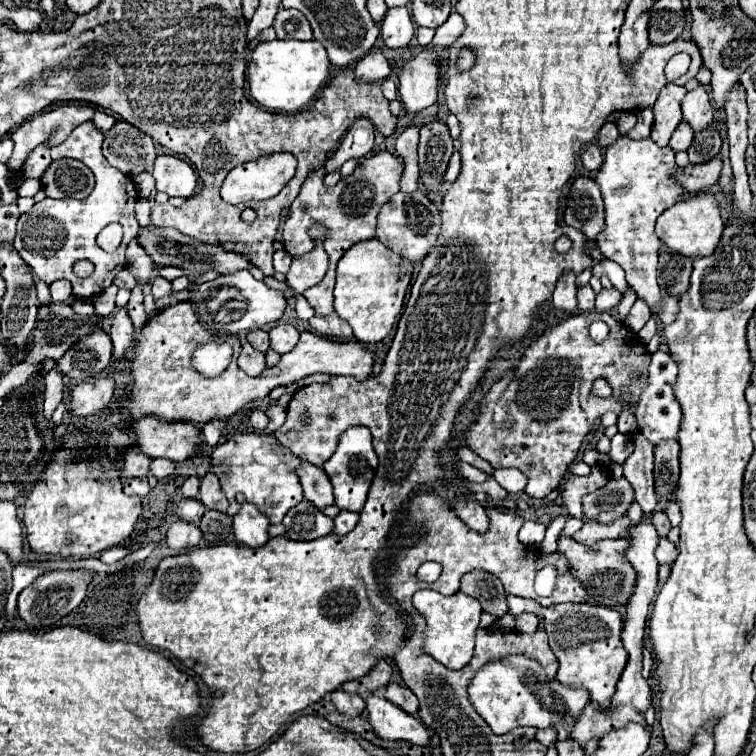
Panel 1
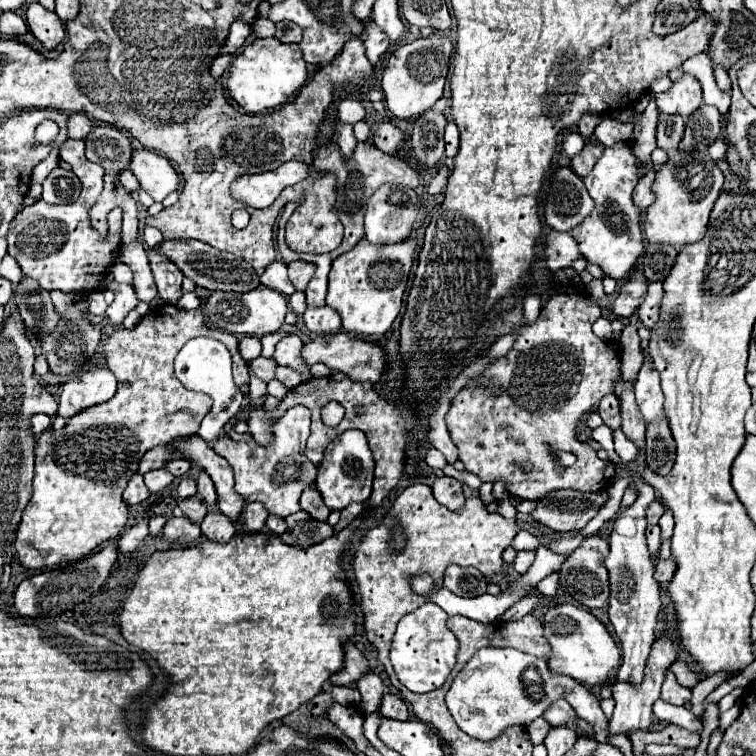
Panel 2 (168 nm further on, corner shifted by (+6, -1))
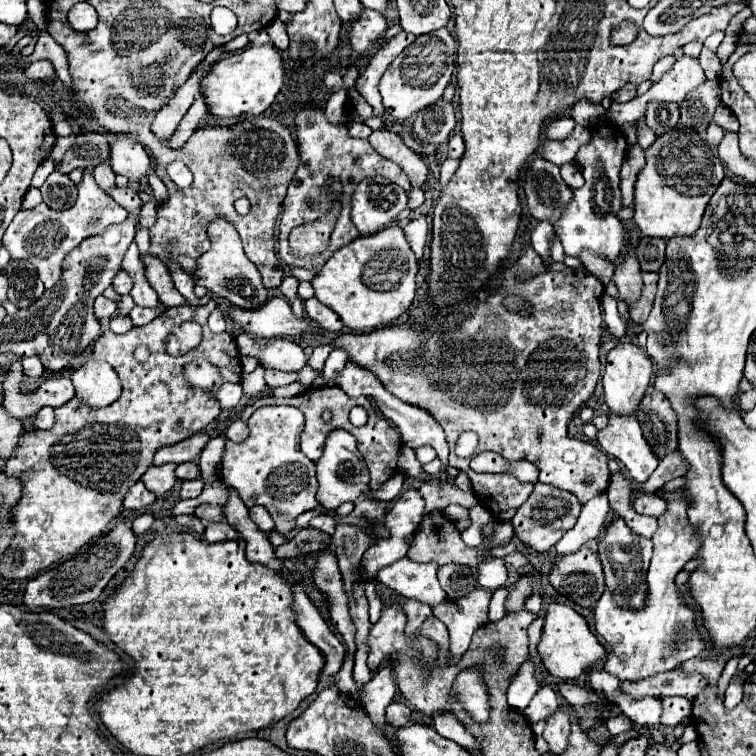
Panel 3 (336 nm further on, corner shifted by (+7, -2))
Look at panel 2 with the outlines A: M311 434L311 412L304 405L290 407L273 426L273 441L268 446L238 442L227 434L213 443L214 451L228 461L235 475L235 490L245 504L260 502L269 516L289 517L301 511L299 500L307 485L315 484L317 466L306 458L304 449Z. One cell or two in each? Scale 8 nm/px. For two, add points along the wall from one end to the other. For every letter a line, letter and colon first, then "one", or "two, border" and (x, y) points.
A: one

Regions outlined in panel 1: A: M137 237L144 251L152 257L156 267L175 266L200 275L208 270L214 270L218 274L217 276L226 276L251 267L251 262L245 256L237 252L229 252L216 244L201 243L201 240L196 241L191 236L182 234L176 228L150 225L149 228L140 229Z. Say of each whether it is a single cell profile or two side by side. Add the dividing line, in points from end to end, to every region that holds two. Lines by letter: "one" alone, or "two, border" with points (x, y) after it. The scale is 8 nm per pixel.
A: one

